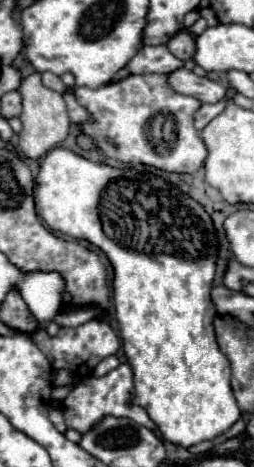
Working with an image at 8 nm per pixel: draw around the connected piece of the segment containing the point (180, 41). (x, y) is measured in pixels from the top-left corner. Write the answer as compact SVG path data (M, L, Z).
M180 31L168 41L168 49L182 61L188 61L196 53L196 35L190 31Z

